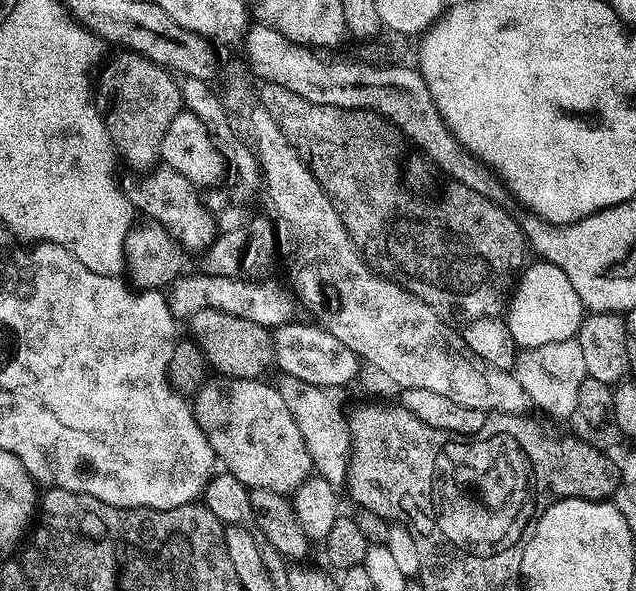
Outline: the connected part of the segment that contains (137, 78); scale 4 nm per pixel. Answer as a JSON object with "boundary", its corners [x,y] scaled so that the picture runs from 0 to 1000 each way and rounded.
{"boundary":[[[203,83],[192,85],[187,91],[192,93],[181,95],[171,108],[167,105],[157,115],[159,129],[156,129],[156,120],[149,134],[149,173],[154,183],[162,184],[165,217],[189,274],[192,269],[206,288],[215,289],[214,293],[233,293],[248,281],[256,225],[263,212],[269,212],[272,200],[288,184],[285,151],[280,135],[261,115],[230,100],[226,93],[211,90]]]}

